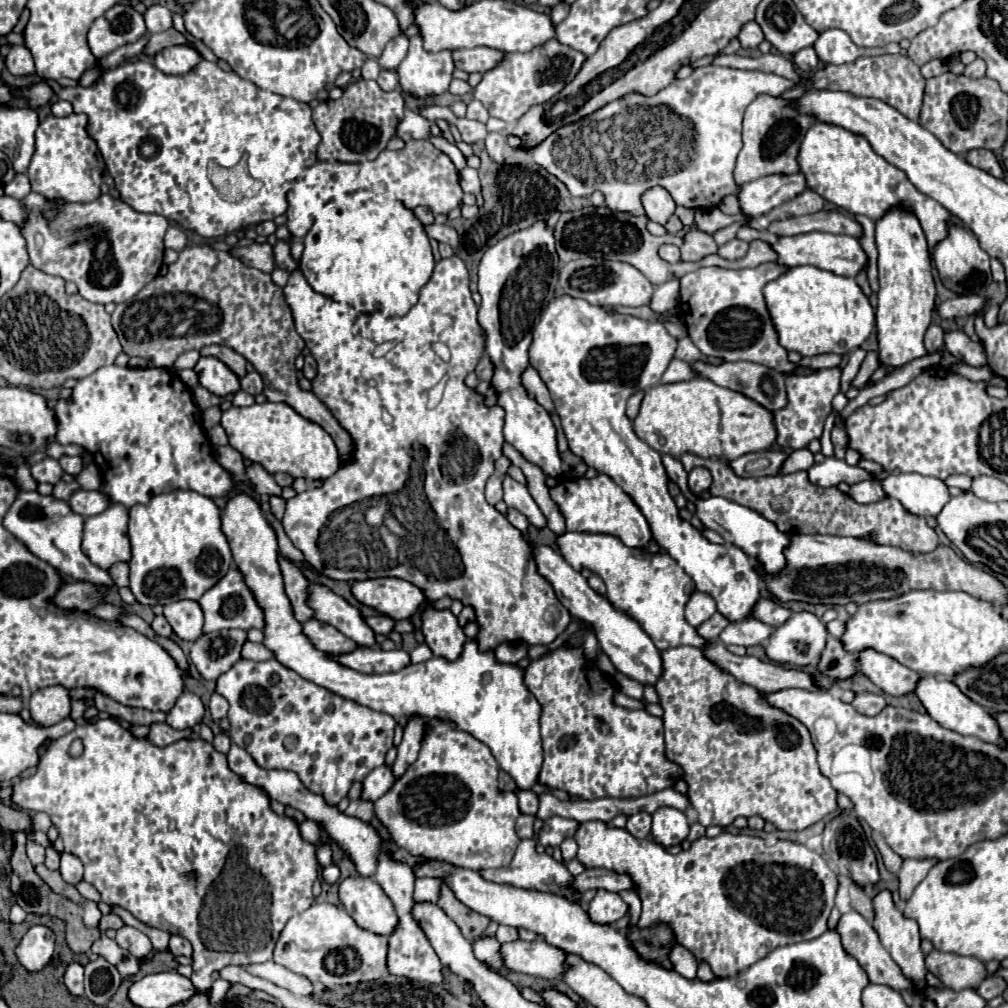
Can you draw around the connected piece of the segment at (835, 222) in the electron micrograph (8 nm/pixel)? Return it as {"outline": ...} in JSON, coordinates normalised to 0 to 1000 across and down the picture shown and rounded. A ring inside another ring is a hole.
{"outline":[[[812,209],[798,215],[784,215],[778,219],[768,219],[762,225],[768,233],[794,233],[804,229],[817,229],[817,231],[837,231],[845,235],[853,235],[855,225],[841,213],[831,209]]]}

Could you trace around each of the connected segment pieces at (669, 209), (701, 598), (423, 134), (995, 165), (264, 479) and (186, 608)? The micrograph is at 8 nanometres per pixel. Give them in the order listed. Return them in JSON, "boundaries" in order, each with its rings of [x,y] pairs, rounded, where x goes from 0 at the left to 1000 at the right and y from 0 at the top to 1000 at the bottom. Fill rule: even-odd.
{"boundaries":[[[[645,186],[637,193],[637,205],[639,205],[639,211],[645,219],[659,223],[665,217],[665,213],[669,211],[671,201],[663,193],[663,189],[659,189],[659,186]]],[[[690,586],[685,596],[681,598],[681,606],[679,606],[679,612],[681,616],[687,620],[687,622],[692,622],[696,620],[698,616],[702,616],[706,610],[710,608],[710,598],[704,590],[696,588],[696,586]]],[[[403,108],[403,110],[401,110],[401,118],[397,120],[397,126],[393,126],[393,134],[395,134],[399,140],[425,138],[425,134],[427,134],[427,120],[423,120],[423,118],[417,116],[415,112]]],[[[964,148],[958,154],[958,160],[962,164],[966,164],[966,166],[970,166],[970,168],[982,172],[982,174],[986,174],[986,176],[994,176],[996,174],[996,170],[994,170],[988,154],[984,150],[980,150],[980,148]]],[[[248,461],[244,467],[246,475],[254,481],[254,489],[264,489],[264,491],[280,491],[280,483],[272,477],[272,473],[268,469],[264,469],[258,461]]],[[[175,596],[163,602],[163,612],[179,634],[194,636],[200,630],[202,612],[194,596]]]]}

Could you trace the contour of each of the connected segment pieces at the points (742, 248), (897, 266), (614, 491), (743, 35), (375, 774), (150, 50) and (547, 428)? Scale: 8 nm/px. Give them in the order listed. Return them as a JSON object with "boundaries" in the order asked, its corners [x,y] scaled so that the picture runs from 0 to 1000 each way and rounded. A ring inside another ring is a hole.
{"boundaries":[[[[726,237],[722,241],[718,241],[714,247],[712,247],[712,253],[718,255],[718,257],[736,257],[742,249],[742,241],[740,239],[734,239],[734,237]]],[[[883,205],[871,219],[869,219],[869,245],[871,245],[871,277],[873,277],[873,289],[871,289],[871,305],[869,305],[869,328],[871,328],[871,350],[875,362],[887,362],[895,364],[903,360],[909,354],[917,354],[917,330],[925,318],[927,311],[927,295],[929,285],[925,277],[925,257],[923,247],[917,235],[917,229],[909,217],[909,213],[895,205]]],[[[591,471],[589,475],[558,473],[550,483],[546,483],[546,493],[560,511],[563,527],[603,529],[613,533],[621,543],[631,545],[641,543],[647,535],[643,517],[639,515],[631,499],[603,471]]],[[[744,21],[744,23],[740,23],[740,25],[734,29],[732,41],[734,41],[734,45],[736,45],[738,49],[742,49],[742,47],[752,47],[752,45],[758,41],[758,33],[756,33],[756,29],[752,27],[750,21]]],[[[383,759],[373,761],[359,775],[359,789],[357,789],[357,793],[371,797],[373,793],[377,793],[377,789],[381,789],[389,781],[389,777],[391,777],[389,763],[383,761]]],[[[173,27],[167,29],[167,31],[161,31],[161,33],[155,33],[155,35],[149,35],[147,39],[147,45],[143,49],[143,57],[153,57],[157,51],[169,47],[169,45],[190,45],[183,33],[175,31]]],[[[542,219],[530,221],[528,225],[520,229],[512,229],[500,237],[496,237],[492,243],[488,243],[476,263],[474,263],[473,289],[478,295],[476,307],[474,307],[474,320],[482,332],[480,350],[488,356],[490,372],[486,376],[486,382],[492,388],[492,402],[496,402],[502,408],[502,420],[500,420],[500,436],[506,439],[512,447],[518,449],[520,455],[526,459],[538,463],[538,467],[546,473],[558,471],[558,457],[552,443],[552,424],[544,412],[544,408],[528,396],[520,382],[518,382],[518,370],[524,364],[524,344],[528,340],[528,324],[532,322],[536,309],[548,299],[550,287],[554,281],[554,253],[552,253],[552,239],[550,239],[550,227],[542,223]]]]}

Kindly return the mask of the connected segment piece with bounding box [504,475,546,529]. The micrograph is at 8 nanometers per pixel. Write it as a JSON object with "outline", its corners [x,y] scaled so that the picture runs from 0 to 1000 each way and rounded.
{"outline":[[[506,471],[500,473],[500,499],[512,507],[516,507],[518,511],[524,513],[524,517],[532,523],[532,525],[540,525],[542,523],[542,513],[536,507],[536,503],[530,499],[530,495],[526,493],[522,481],[510,477]]]}

